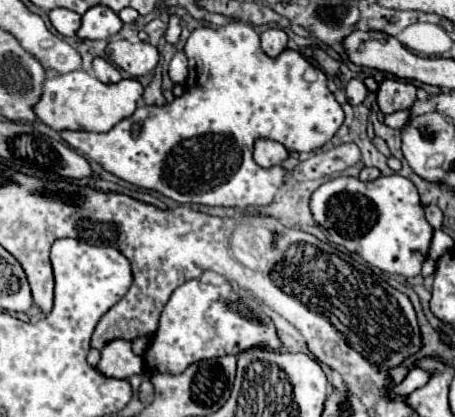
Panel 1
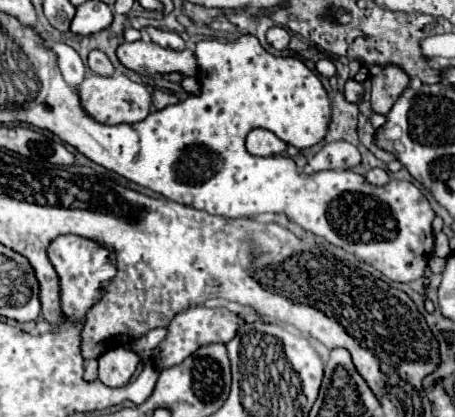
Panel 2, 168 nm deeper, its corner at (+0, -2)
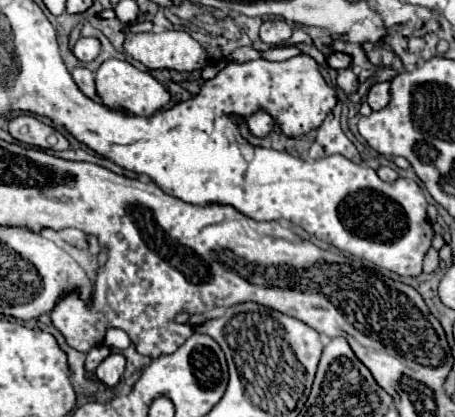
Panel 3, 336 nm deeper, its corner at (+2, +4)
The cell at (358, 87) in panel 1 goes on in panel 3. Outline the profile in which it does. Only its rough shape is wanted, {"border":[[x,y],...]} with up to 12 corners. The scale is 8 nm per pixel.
{"border":[[352,69],[338,71],[338,87],[352,95],[358,91],[358,77]]}

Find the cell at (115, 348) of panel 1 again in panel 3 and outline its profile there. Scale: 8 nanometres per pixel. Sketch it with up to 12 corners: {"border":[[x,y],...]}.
{"border":[[110,355],[98,365],[96,377],[114,387],[122,379],[126,359]]}

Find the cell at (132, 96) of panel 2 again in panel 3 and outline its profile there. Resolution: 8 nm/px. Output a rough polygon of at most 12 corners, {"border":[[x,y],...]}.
{"border":[[108,59],[96,95],[132,115],[160,111],[170,93],[150,73]]}

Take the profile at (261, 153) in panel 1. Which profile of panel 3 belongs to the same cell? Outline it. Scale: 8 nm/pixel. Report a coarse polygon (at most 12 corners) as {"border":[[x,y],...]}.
{"border":[[262,111],[246,121],[254,137],[274,129],[272,117]]}

